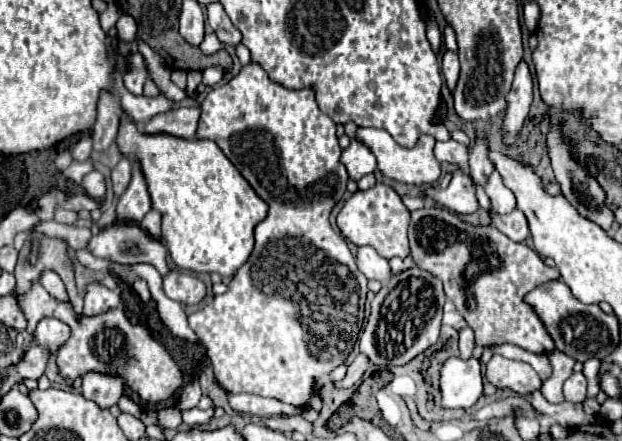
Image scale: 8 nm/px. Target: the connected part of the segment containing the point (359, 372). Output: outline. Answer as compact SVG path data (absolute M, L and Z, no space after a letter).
M358 355L358 357L348 365L346 377L344 377L340 383L336 383L336 387L340 387L340 389L352 387L356 381L360 381L360 377L364 375L366 369L368 369L368 359L366 359L364 355Z

